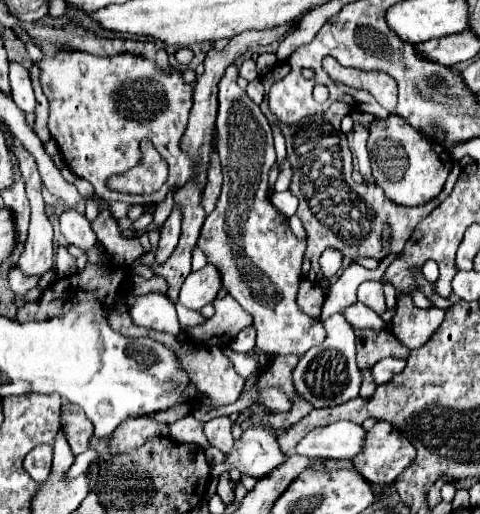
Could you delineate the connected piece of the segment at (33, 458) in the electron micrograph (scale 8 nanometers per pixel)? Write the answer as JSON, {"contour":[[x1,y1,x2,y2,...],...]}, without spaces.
{"contour":[[41,444,39,448,33,448,25,460,23,460,23,468,27,470,27,474,37,480,37,482,45,482,49,472,51,472,51,462,53,462,53,448,47,444]]}

